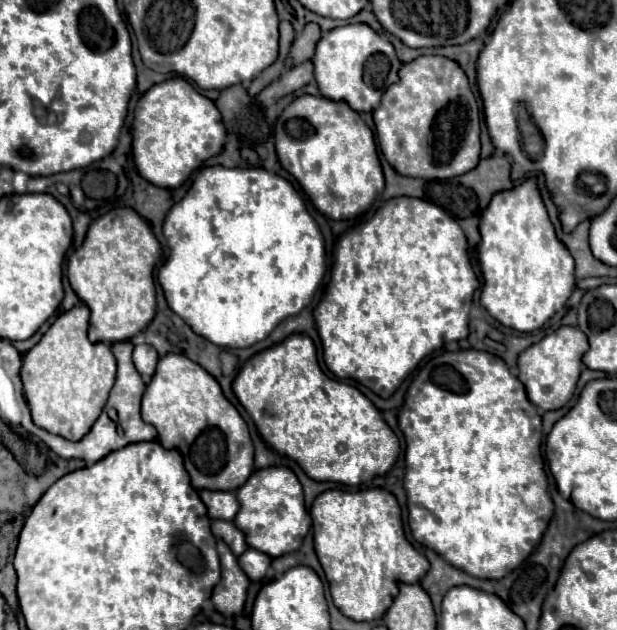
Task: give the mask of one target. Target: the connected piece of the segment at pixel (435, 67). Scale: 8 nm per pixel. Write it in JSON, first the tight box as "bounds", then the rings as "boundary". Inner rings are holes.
{"bounds":[373,56,481,180],"boundary":[[[419,56],[399,70],[399,82],[385,90],[373,122],[385,160],[401,174],[445,180],[473,170],[481,160],[481,122],[465,70],[445,56]]]}

